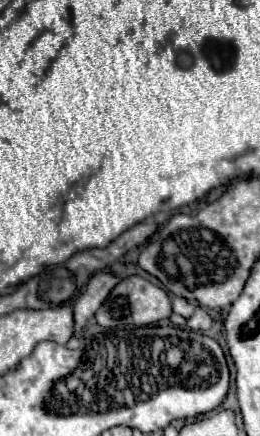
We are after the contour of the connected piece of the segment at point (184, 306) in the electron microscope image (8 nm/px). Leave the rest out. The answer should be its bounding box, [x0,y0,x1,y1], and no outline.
[173,297,195,319]

